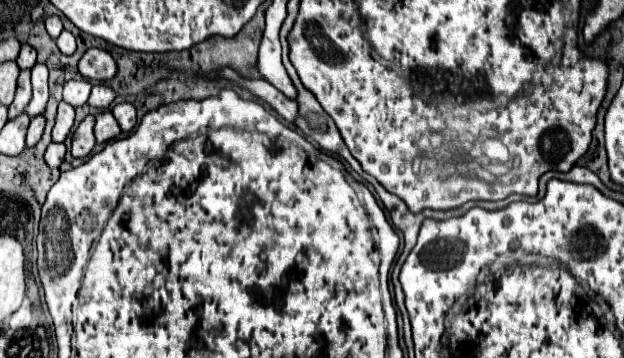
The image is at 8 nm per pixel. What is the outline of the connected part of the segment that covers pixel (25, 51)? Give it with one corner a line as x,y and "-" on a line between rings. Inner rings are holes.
22,44
20,54
18,54
18,58
16,58
16,64
18,64
20,68
32,68
34,62
36,62
36,50
34,50
30,44

